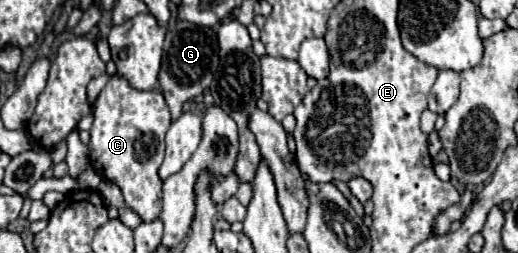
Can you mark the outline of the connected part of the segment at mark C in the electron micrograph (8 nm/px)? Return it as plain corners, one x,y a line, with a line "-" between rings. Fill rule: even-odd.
118,75
110,77
96,99
88,143
94,167
102,167
104,177
120,187
126,205
136,211
142,221
154,221
162,211
162,179
158,169
164,161
164,135
170,121
170,109
160,91
138,91

